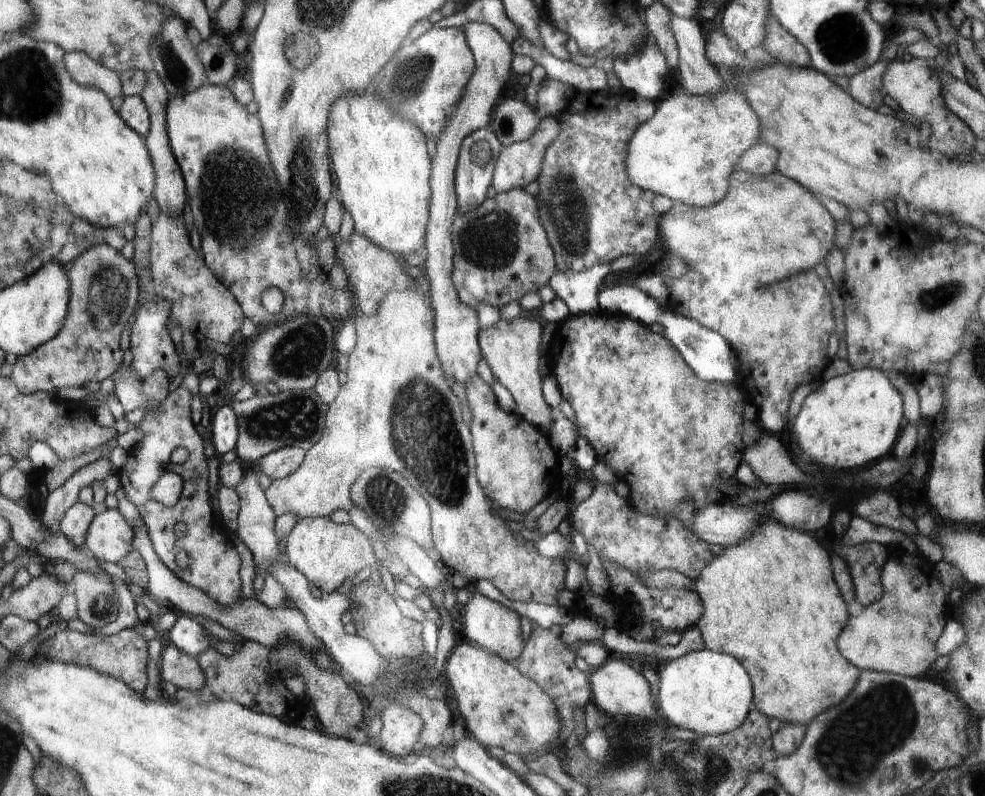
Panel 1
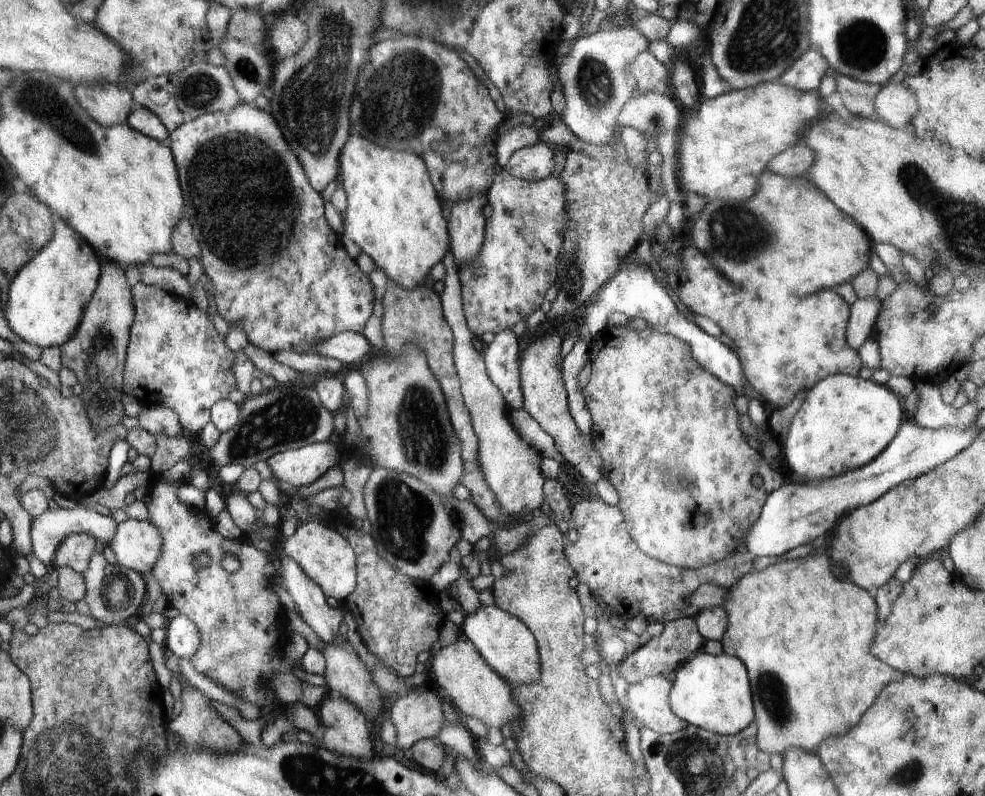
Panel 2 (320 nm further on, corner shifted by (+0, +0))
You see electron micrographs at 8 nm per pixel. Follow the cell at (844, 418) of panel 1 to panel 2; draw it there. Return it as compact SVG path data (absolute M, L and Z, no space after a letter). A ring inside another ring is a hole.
M836 373L819 380L806 395L806 400L794 415L790 423L786 440L782 443L784 456L788 466L803 476L804 481L816 482L825 478L844 474L870 464L896 436L900 428L902 399L890 388L886 388L874 380L860 376Z

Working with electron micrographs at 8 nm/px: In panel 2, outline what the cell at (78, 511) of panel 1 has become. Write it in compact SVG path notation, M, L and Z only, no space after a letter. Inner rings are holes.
M74 533L67 536L55 550L54 566L70 567L84 574L90 568L94 539L93 536L86 533Z

